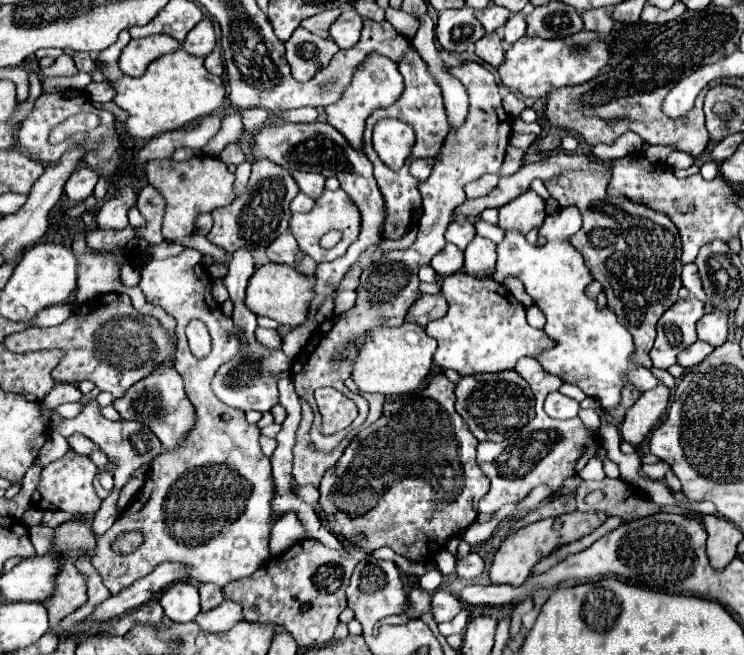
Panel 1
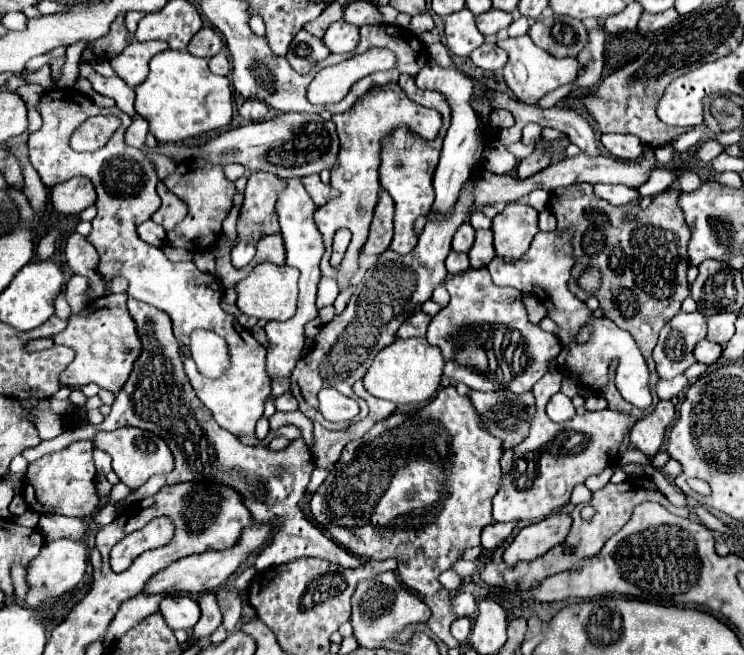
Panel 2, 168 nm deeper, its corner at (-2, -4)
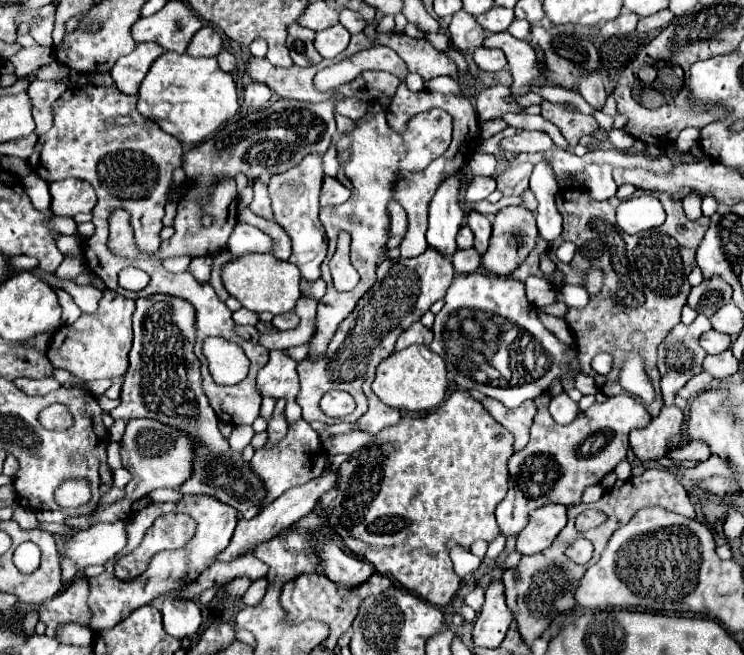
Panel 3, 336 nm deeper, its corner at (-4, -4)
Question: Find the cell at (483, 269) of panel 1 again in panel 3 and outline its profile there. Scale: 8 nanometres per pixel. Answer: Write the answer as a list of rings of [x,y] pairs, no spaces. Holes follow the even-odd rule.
[[[470,211],[468,213],[468,227],[472,229],[474,233],[474,249],[484,255],[486,249],[488,249],[488,243],[490,243],[490,233],[492,233],[492,223],[480,215],[478,211]]]

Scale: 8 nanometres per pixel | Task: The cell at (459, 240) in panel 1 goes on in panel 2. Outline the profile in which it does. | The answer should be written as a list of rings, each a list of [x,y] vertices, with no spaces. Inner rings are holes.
[[[464,221],[460,227],[458,227],[458,231],[454,233],[454,239],[452,239],[452,249],[454,251],[470,251],[470,247],[472,247],[472,243],[474,243],[474,227],[468,223],[468,221]]]

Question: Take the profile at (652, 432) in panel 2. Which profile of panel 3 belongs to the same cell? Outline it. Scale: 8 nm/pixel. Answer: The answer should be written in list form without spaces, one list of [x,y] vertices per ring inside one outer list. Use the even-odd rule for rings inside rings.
[[[676,405],[662,407],[660,415],[654,417],[646,427],[634,429],[634,431],[630,433],[630,447],[632,447],[634,455],[636,455],[638,459],[642,459],[642,461],[658,461],[660,457],[664,457],[674,445],[678,445],[682,421],[684,421],[684,415],[682,415],[682,411],[680,411]]]

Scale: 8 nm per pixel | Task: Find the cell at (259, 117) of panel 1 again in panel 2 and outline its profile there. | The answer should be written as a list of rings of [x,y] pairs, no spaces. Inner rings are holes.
[[[246,99],[246,101],[242,101],[238,111],[242,117],[252,117],[252,121],[262,121],[268,113],[268,105],[258,99]]]

